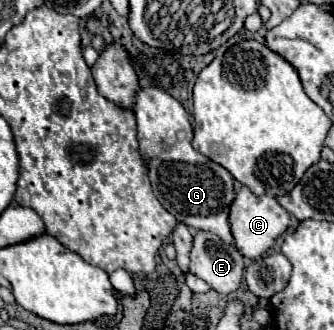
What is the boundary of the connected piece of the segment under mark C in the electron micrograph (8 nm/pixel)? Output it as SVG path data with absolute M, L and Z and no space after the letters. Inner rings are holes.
M238 186L236 200L232 200L230 204L228 222L238 252L250 260L256 260L264 256L274 246L276 238L288 230L290 214L278 204L274 196L254 196L246 186Z

